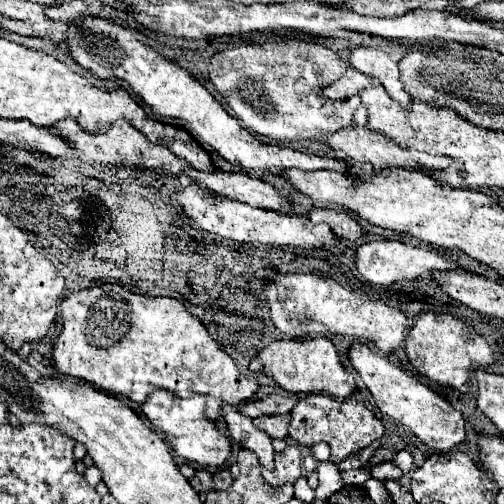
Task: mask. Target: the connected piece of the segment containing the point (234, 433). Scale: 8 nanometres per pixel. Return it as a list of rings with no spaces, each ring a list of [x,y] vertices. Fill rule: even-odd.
[[[224,408],[222,412],[226,420],[226,428],[230,436],[246,450],[254,452],[260,458],[260,464],[266,468],[274,468],[274,450],[270,444],[270,436],[266,432],[260,432],[252,426],[252,420],[248,416],[242,416],[236,408]]]

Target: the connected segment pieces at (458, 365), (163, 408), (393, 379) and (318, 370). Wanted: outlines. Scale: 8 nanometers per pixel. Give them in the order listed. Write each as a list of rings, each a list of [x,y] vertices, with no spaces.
[[[420,312],[418,316],[414,316],[412,328],[404,342],[404,352],[418,374],[426,376],[432,382],[446,384],[458,392],[466,392],[472,386],[470,374],[478,366],[494,362],[492,350],[488,348],[486,340],[474,332],[474,328],[458,318],[442,316],[440,312]]]
[[[156,390],[148,394],[148,400],[140,406],[142,414],[150,420],[154,430],[162,432],[164,440],[172,446],[172,450],[178,456],[190,462],[196,462],[204,468],[218,468],[218,466],[224,466],[224,462],[230,456],[230,442],[218,432],[214,422],[210,422],[204,416],[204,408],[206,408],[206,402],[204,402],[204,396],[200,394],[192,398],[180,398],[166,390]]]
[[[356,342],[348,348],[348,360],[350,360],[352,368],[362,376],[366,388],[374,396],[378,410],[384,416],[402,422],[426,446],[430,446],[438,452],[448,452],[466,438],[466,422],[460,416],[460,412],[456,412],[442,394],[430,390],[430,386],[426,386],[418,378],[406,374],[398,366],[394,366],[386,356],[380,356],[366,344]]]
[[[328,338],[308,340],[278,340],[262,348],[262,352],[248,366],[252,372],[264,372],[280,388],[294,394],[328,394],[336,398],[348,396],[348,382],[352,374],[340,364],[340,356]]]

